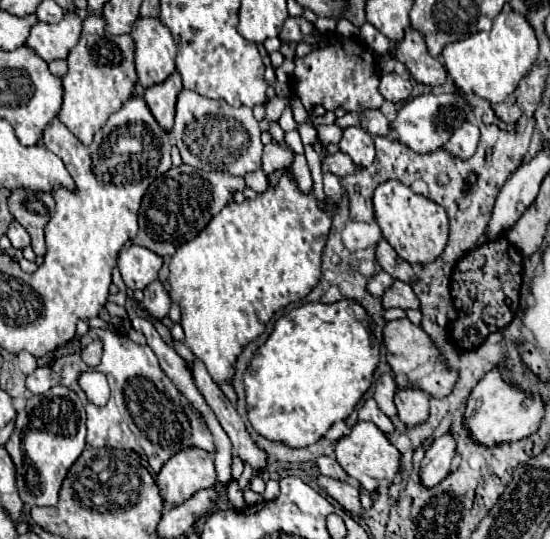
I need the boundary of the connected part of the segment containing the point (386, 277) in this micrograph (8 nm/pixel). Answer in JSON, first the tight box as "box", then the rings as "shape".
{"box":[368,271,392,297],"shape":[[[380,271],[380,273],[376,273],[374,277],[370,277],[368,279],[368,291],[372,293],[372,295],[376,295],[376,297],[382,297],[382,293],[392,285],[392,275],[390,273],[386,273],[386,271]]]}

